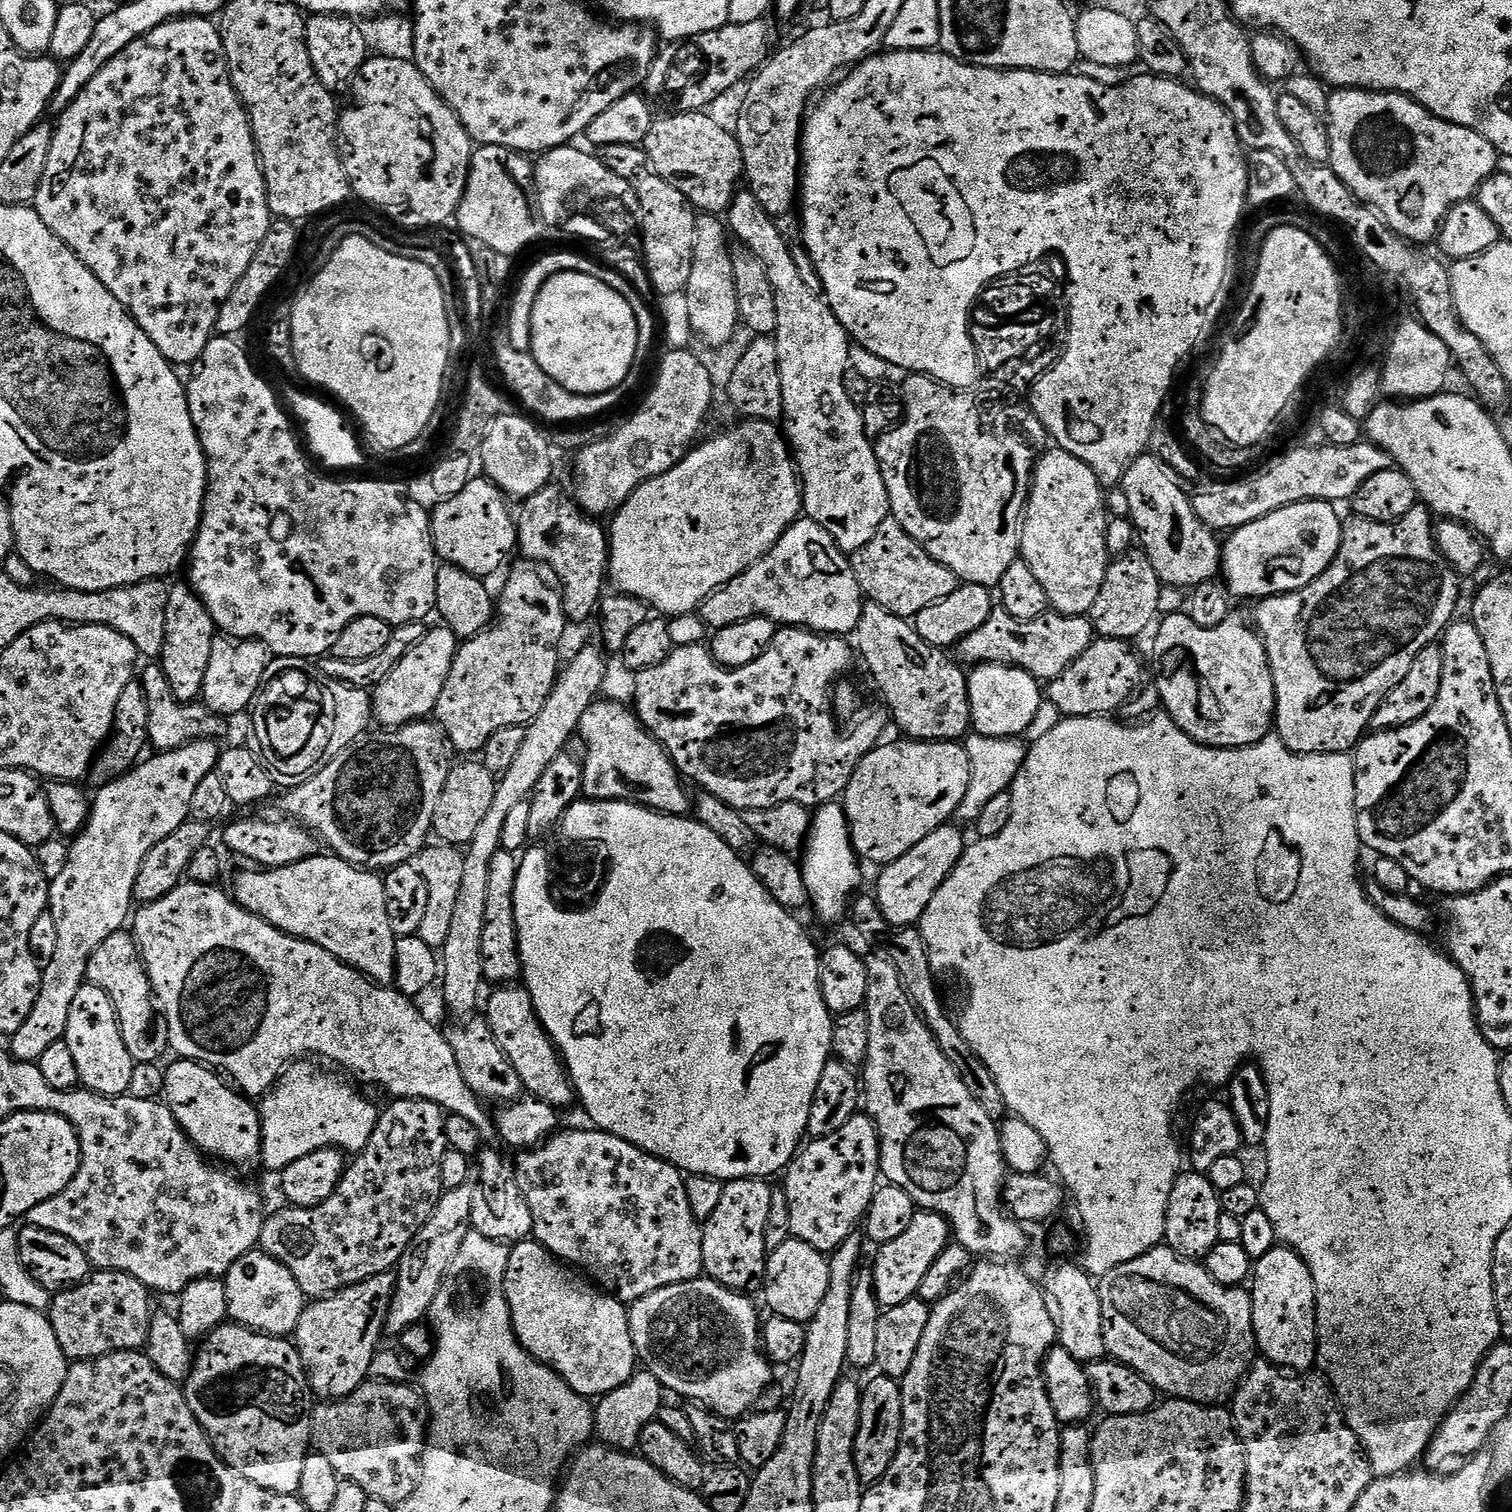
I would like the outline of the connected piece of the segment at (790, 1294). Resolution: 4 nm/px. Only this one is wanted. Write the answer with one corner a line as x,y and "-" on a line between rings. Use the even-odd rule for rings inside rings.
787,1238
771,1249
766,1260
762,1289
769,1313
782,1319
799,1322
812,1321
830,1286
831,1270
829,1257
814,1246
795,1238

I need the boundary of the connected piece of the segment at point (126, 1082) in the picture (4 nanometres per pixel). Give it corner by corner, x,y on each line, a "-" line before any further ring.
81,984
69,1006
68,1028
62,1040
70,1046
81,1083
89,1092
97,1092
100,1096
122,1096
131,1089
131,1078
138,1064
124,1039
122,1021
114,1002
98,984

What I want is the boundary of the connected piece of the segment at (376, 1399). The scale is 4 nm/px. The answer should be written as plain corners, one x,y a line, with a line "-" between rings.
365,1382
334,1406
324,1406
314,1420
314,1444
333,1466
341,1481
365,1492
373,1501
395,1506
414,1494
420,1480
420,1459
424,1457
426,1401
408,1382

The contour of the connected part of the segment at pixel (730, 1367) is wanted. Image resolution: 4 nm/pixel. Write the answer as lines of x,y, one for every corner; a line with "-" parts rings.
701,1278
666,1286
631,1305
628,1321
632,1341
637,1357
652,1374
655,1383
660,1384
661,1389
677,1391
685,1401
695,1402
720,1417
747,1417
756,1408
755,1404
767,1394
772,1384
773,1367
762,1351
762,1319
748,1298
745,1293
735,1292
714,1279

